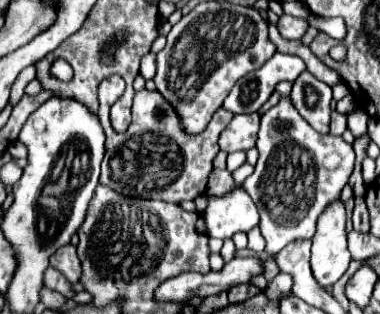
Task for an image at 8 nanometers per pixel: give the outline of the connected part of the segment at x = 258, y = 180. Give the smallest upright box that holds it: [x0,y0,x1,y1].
[242,82,354,254]

